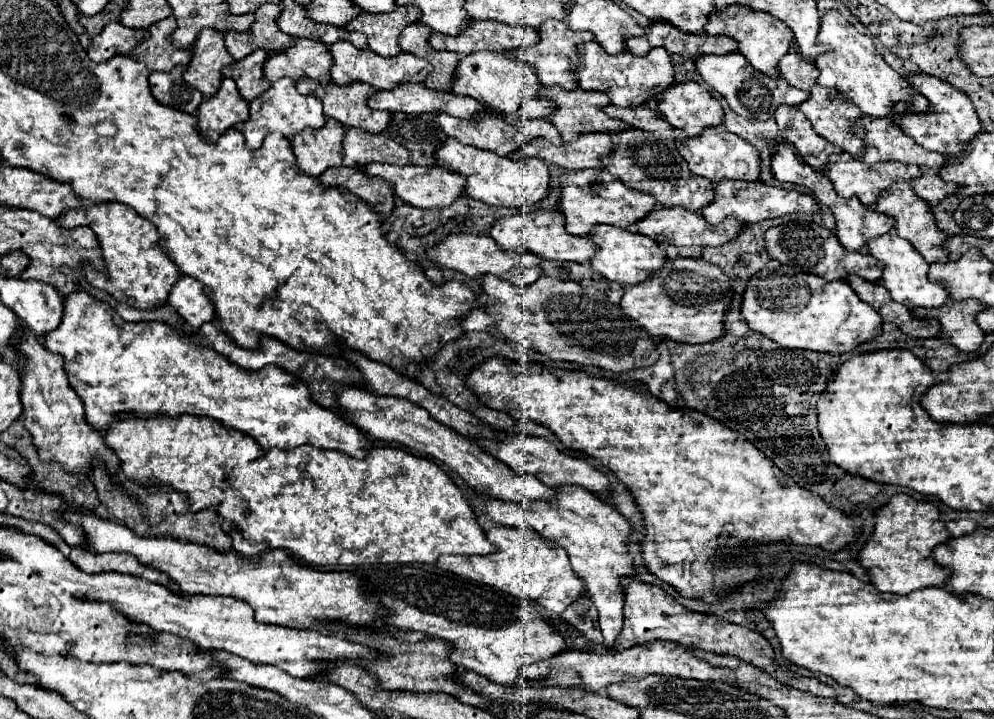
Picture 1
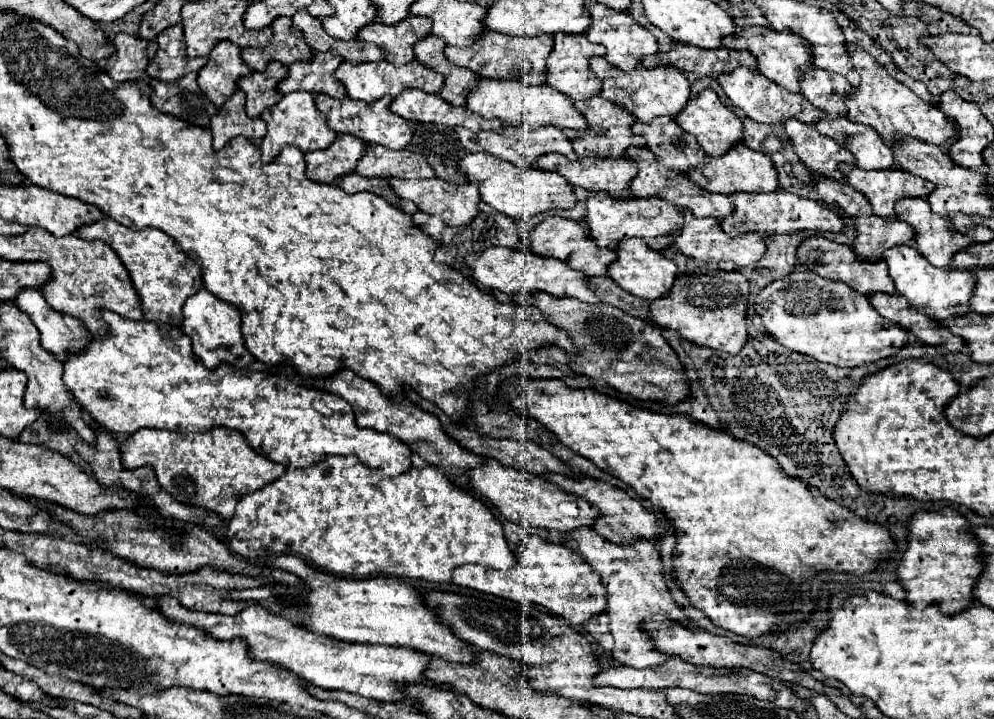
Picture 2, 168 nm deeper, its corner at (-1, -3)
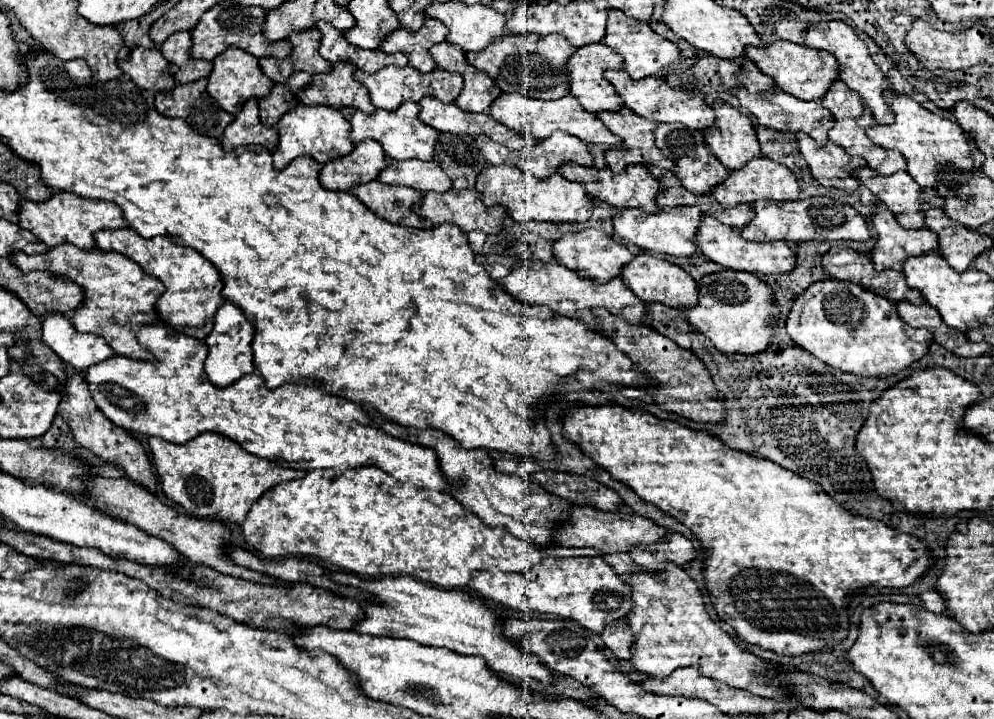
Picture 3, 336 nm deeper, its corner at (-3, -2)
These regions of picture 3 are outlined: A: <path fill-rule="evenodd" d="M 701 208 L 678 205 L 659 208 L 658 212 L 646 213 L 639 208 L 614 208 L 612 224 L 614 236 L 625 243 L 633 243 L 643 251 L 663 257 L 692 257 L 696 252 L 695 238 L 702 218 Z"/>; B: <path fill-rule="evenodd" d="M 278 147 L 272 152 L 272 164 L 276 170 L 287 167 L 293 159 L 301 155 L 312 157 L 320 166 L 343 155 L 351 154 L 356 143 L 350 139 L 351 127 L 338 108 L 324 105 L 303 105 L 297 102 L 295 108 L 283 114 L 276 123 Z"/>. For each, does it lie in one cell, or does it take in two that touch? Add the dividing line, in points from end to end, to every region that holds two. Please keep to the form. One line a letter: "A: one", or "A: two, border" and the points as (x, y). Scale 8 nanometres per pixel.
A: one
B: one

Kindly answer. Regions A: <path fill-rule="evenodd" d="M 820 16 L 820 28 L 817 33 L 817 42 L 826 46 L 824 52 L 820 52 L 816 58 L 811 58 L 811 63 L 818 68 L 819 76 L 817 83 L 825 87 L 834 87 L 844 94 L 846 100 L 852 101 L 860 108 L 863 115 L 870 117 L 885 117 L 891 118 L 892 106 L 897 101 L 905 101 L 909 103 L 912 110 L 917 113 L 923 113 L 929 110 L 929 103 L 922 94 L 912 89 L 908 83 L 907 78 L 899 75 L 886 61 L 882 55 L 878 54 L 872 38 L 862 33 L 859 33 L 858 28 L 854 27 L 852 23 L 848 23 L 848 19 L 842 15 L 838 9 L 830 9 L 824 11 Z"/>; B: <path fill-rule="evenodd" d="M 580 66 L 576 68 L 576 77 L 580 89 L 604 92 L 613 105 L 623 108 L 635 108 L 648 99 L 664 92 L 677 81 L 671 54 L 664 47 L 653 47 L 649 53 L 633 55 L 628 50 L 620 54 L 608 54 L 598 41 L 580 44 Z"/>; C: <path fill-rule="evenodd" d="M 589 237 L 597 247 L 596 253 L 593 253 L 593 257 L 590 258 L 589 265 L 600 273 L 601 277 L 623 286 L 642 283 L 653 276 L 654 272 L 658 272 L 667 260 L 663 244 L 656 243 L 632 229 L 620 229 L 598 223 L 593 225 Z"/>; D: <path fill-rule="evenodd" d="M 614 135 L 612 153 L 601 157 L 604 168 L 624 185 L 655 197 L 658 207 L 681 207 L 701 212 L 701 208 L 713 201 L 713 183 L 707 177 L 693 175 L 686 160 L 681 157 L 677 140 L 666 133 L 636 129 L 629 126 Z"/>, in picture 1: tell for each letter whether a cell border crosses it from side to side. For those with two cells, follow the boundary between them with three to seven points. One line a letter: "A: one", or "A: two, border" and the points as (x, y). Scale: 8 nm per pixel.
A: one
B: one
C: one
D: one

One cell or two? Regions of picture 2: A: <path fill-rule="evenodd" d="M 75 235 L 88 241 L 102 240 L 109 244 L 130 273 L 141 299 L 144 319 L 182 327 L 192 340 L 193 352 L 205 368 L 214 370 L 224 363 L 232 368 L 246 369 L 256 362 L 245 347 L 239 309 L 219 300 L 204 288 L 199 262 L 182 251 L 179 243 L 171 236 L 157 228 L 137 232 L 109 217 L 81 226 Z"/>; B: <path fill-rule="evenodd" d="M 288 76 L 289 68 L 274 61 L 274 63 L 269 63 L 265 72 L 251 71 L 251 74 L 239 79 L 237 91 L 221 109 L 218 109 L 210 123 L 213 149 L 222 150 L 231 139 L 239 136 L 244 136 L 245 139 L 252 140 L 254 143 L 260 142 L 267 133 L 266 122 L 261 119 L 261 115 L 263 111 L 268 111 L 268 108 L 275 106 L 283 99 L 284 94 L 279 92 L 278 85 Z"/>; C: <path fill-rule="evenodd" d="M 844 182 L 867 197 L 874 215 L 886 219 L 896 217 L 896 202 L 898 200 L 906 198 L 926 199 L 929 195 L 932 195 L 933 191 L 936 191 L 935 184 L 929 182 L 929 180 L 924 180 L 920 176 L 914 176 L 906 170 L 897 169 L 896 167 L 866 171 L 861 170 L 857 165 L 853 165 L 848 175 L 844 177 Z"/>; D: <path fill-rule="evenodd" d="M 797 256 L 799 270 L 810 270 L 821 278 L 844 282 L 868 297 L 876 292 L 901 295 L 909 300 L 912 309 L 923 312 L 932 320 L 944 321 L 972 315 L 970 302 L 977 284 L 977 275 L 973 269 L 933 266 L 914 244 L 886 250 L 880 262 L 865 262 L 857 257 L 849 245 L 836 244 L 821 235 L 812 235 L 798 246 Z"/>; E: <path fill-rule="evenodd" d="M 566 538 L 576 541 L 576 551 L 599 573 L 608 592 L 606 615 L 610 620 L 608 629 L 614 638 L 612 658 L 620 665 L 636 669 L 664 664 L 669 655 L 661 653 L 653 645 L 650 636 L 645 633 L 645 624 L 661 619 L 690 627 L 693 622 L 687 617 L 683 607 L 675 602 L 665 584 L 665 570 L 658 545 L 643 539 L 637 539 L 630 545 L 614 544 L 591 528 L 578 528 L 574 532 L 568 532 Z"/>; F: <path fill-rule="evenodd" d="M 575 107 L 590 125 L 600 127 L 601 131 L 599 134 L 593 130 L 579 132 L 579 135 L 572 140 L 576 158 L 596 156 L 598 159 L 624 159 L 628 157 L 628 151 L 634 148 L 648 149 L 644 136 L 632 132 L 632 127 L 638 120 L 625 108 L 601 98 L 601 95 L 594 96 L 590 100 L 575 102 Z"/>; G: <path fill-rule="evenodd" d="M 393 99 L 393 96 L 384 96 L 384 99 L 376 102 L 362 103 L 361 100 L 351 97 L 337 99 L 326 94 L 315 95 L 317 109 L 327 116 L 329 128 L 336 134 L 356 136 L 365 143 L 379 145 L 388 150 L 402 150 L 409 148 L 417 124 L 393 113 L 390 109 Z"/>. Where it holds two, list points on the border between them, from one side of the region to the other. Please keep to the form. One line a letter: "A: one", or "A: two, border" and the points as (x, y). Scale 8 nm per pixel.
A: two, border (203, 287), (196, 291), (182, 306), (182, 326)
B: two, border (238, 89), (245, 95), (245, 112), (253, 118), (260, 117)
C: one
D: two, border (883, 258), (890, 276), (898, 294)
E: one
F: one
G: one

